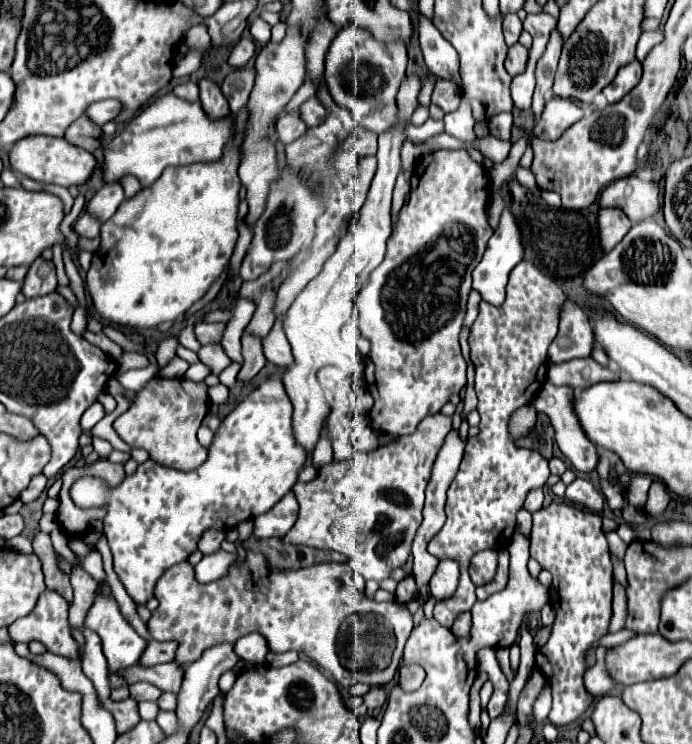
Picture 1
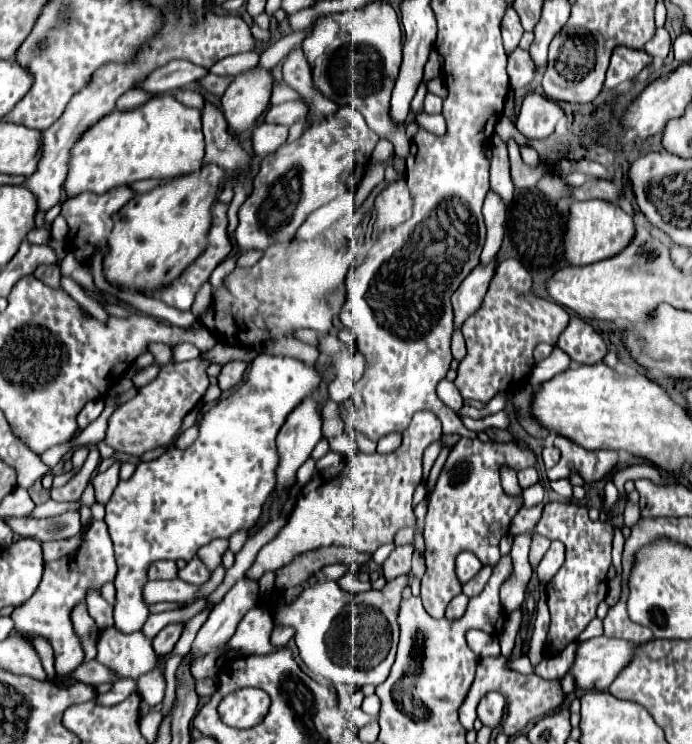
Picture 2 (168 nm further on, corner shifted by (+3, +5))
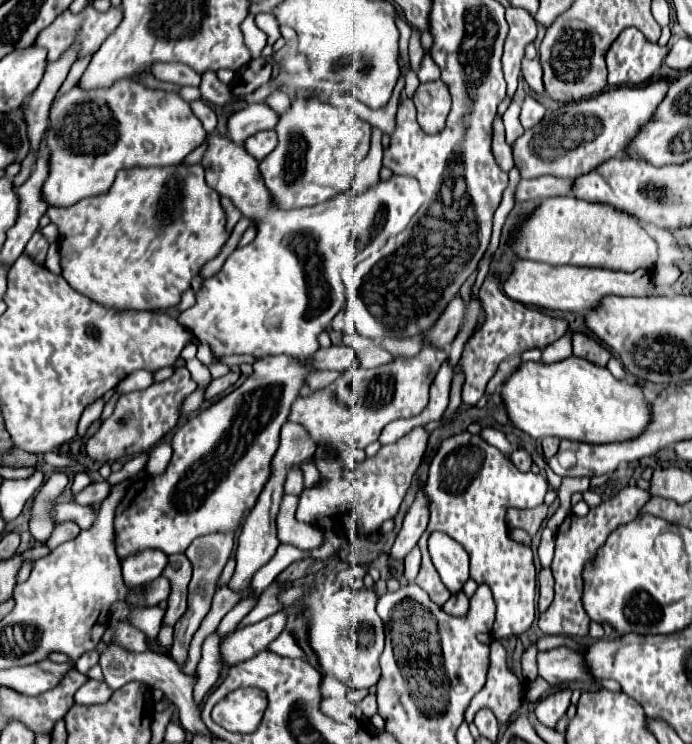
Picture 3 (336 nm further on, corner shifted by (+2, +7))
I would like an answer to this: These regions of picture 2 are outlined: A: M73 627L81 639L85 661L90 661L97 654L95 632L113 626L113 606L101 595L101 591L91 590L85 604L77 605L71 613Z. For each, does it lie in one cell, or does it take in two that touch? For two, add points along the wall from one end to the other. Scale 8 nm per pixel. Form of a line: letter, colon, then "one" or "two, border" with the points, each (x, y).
A: two, border (86, 604), (87, 612), (97, 629)

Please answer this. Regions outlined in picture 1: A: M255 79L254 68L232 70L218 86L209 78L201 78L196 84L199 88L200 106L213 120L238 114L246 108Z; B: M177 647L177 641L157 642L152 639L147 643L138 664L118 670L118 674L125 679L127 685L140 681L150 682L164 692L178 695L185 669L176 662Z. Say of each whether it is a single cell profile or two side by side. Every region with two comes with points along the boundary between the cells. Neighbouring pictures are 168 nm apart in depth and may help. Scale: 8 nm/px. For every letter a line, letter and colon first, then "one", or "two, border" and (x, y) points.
A: two, border (220, 86), (222, 96), (232, 113)
B: two, border (175, 661), (167, 661), (147, 667), (137, 664)

